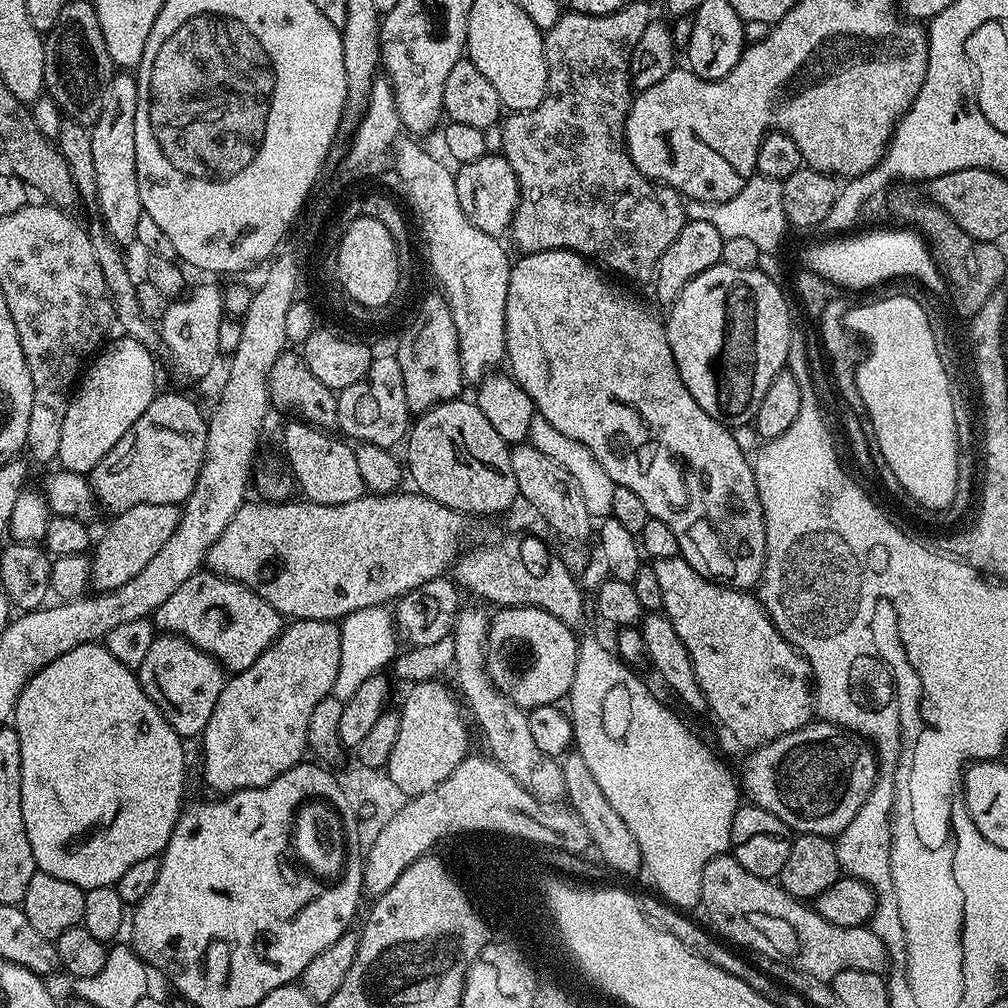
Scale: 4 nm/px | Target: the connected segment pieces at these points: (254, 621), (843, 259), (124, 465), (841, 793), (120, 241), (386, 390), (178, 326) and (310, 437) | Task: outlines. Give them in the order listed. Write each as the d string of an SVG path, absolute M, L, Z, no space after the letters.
M201 570L186 578L186 582L158 606L154 623L161 633L174 632L186 637L232 674L250 670L286 627L285 617L274 610L270 602L258 598L245 584L217 576L211 570Z
M897 228L898 230L868 230L860 234L852 232L839 236L832 236L810 245L804 252L803 267L821 277L838 288L846 288L848 290L866 290L874 286L878 286L885 282L886 276L895 274L898 278L912 279L933 297L942 298L947 295L947 284L944 276L940 272L940 268L936 264L936 260L932 256L931 249L925 243L920 234L910 228Z
M161 391L142 410L142 418L118 438L118 442L109 452L103 453L100 460L90 471L90 483L99 507L109 508L109 513L119 514L130 510L134 506L143 504L175 504L183 505L188 495L194 490L198 482L198 474L202 470L204 451L206 450L206 434L208 422L205 413L200 413L200 408L192 400L179 396L176 392Z
M809 722L806 726L802 726L790 734L779 736L777 740L771 740L770 743L764 744L761 748L749 751L747 756L748 761L744 764L744 780L742 776L743 795L762 810L770 810L770 814L774 814L774 818L778 818L787 828L792 829L793 833L796 834L813 832L819 836L827 836L829 838L839 836L842 830L846 830L846 826L850 826L850 822L854 822L854 814L858 814L858 810L862 810L866 798L870 798L870 790L874 790L874 786L876 785L878 761L876 759L875 747L863 738L857 739L853 733L846 731L845 728L838 727L837 724Z
M118 72L103 92L102 109L91 125L90 136L98 184L98 212L108 235L122 248L136 241L138 218L143 216L138 191L137 151L134 141L134 121L137 114L137 82L135 75Z
M377 355L370 370L366 370L366 374L358 378L358 382L339 389L336 401L338 402L336 423L339 431L349 441L392 450L399 440L401 443L407 437L410 413L406 402L406 385L402 382L402 366L398 366L395 355Z
M200 284L190 292L169 303L165 312L158 317L158 327L163 351L168 351L173 366L186 379L200 380L211 374L216 359L222 356L218 350L218 326L226 319L224 294L221 285L216 284Z
M299 418L291 422L293 424L288 424L284 428L284 452L288 455L286 464L299 491L301 488L304 491L301 493L307 499L316 504L341 504L342 502L354 502L354 498L365 495L362 473L358 471L356 449L351 443L345 442L331 431L305 424Z

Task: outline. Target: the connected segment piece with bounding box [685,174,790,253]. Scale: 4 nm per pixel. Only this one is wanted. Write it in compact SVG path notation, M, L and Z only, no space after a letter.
M757 174L748 180L738 195L724 203L689 201L685 205L685 215L691 220L710 222L725 239L747 238L758 246L761 252L775 253L790 226L782 208L781 186L781 181Z

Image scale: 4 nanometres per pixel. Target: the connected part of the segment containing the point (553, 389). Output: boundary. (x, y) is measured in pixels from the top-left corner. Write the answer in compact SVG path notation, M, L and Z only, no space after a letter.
M559 248L549 252L529 252L519 258L520 261L512 264L510 290L506 290L506 364L510 375L520 383L522 390L526 390L526 394L530 394L537 413L544 416L546 422L550 422L550 426L557 428L561 434L566 434L566 438L582 442L582 446L586 446L586 450L590 450L590 454L594 454L594 458L602 462L602 470L610 474L616 486L626 486L626 490L638 494L638 498L642 498L643 504L646 505L649 517L666 522L666 526L670 526L674 538L678 538L680 555L687 564L694 566L694 570L702 574L705 580L712 580L724 588L755 589L764 574L766 562L766 522L762 502L758 498L756 473L749 457L748 460L744 457L739 442L732 437L735 436L733 429L710 418L710 414L706 414L706 410L702 410L702 406L694 402L690 390L686 390L686 382L682 382L682 374L678 374L678 366L670 350L667 327L661 321L659 324L644 309L643 302L623 288L623 283L617 282L587 256L579 256L576 252Z

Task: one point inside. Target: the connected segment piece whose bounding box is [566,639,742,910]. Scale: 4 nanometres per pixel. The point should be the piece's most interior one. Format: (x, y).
(677, 798)

